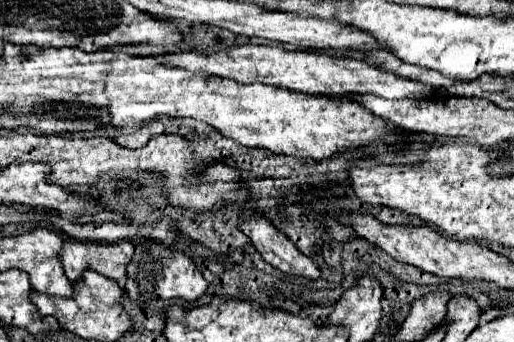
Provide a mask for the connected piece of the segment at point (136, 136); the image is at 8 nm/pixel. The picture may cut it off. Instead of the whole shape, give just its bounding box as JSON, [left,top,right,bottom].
[115,121,163,149]

